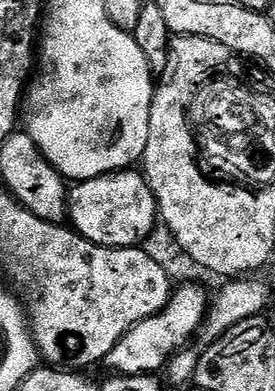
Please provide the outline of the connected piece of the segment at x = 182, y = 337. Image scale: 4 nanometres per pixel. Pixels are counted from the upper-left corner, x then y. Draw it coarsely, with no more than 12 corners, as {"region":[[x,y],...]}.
{"region":[[173,290],[110,349],[116,375],[156,375],[204,325],[210,295]]}

